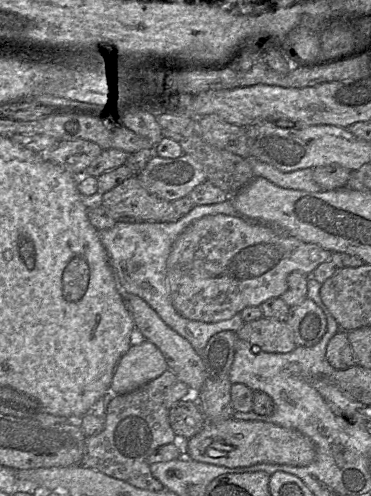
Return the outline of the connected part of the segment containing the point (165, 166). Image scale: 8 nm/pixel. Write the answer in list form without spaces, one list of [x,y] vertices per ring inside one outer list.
[[[186,153],[174,159],[153,154],[144,169],[136,176],[150,194],[170,202],[187,197],[196,186],[207,180],[203,165]]]

